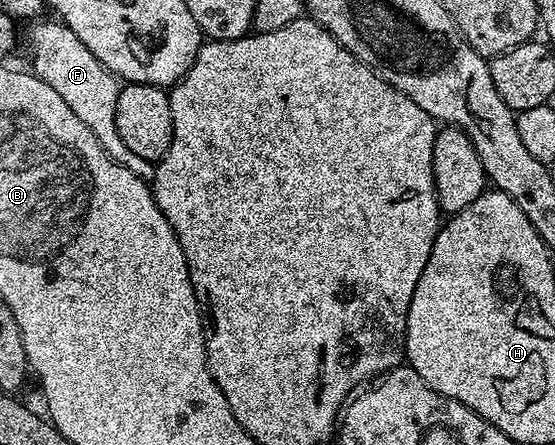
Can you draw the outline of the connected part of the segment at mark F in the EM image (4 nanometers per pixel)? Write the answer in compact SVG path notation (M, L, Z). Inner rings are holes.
M34 23L34 28L29 32L29 40L33 43L33 75L46 80L62 96L63 102L67 102L67 106L75 110L75 114L89 127L91 134L99 138L99 146L107 150L112 160L119 162L119 166L127 166L127 170L131 170L131 174L135 174L140 180L152 181L154 161L139 158L139 154L127 150L123 138L119 138L119 130L115 130L115 102L122 89L118 77L107 71L103 62L99 62L99 58L95 58L95 54L91 54L91 50L87 50L87 46L79 42L79 38L75 38L67 25L52 23Z

